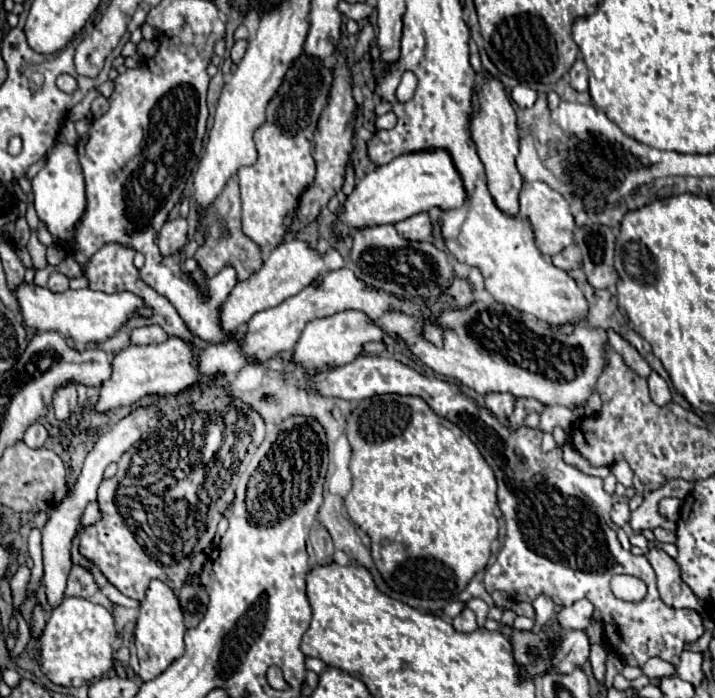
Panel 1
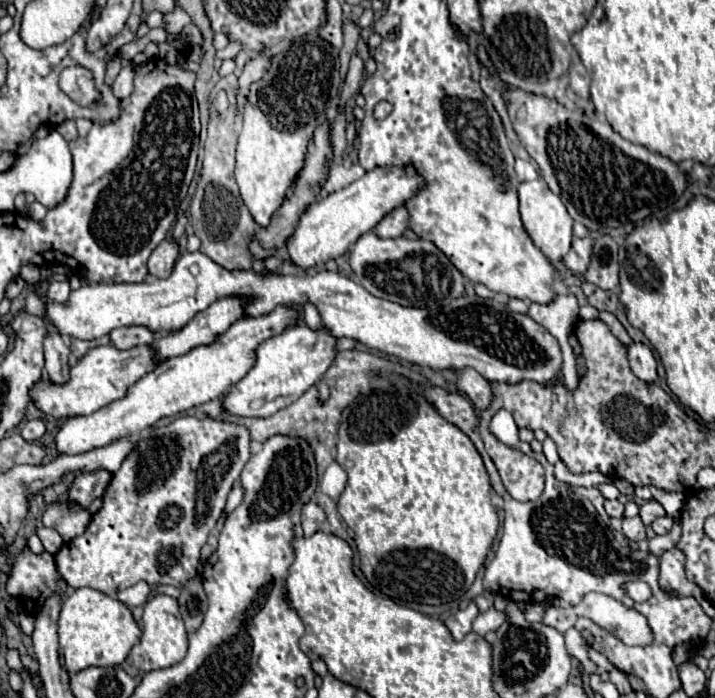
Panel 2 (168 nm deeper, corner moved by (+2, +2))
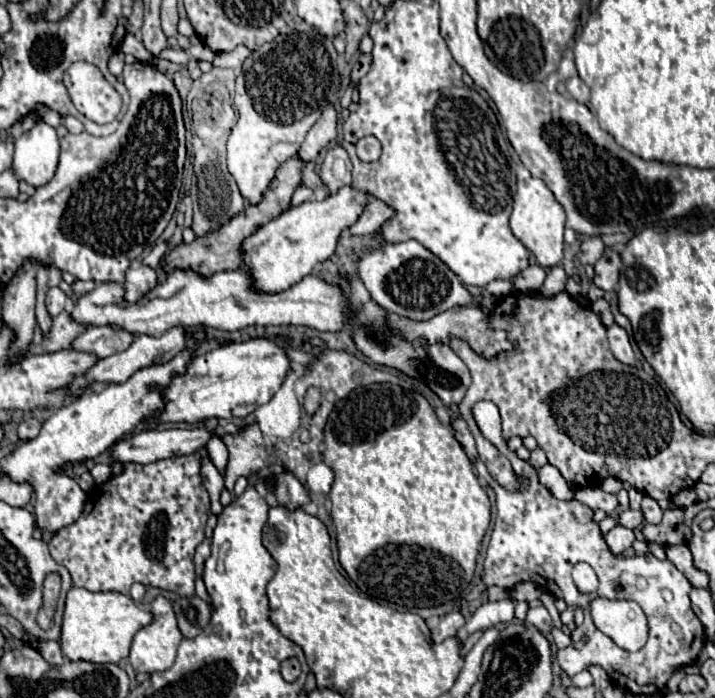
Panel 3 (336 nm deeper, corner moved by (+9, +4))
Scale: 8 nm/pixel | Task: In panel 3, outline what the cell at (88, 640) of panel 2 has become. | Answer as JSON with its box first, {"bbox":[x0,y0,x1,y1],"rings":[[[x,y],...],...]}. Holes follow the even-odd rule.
{"bbox":[61,587,153,663],"rings":[[[71,587],[65,599],[63,625],[61,625],[61,651],[71,661],[91,661],[91,663],[119,663],[129,657],[133,635],[139,627],[153,621],[153,615],[139,607],[131,597],[123,593],[91,593],[81,587]]]}

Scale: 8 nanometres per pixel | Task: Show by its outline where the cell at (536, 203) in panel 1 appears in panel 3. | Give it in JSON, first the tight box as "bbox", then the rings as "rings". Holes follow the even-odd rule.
{"bbox":[511,177,565,267],"rings":[[[531,177],[527,181],[517,181],[517,193],[513,199],[513,213],[511,213],[511,231],[513,235],[535,255],[539,265],[543,267],[555,267],[561,263],[563,257],[563,225],[565,225],[565,213],[559,201],[555,201],[555,195],[539,181],[537,177]]]}

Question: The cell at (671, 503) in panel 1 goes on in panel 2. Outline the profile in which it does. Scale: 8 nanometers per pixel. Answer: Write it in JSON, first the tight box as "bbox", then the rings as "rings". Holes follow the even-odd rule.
{"bbox":[640,501,666,525],"rings":[[[646,501],[642,507],[640,507],[640,519],[642,519],[642,523],[644,525],[650,525],[656,517],[662,517],[662,515],[666,515],[666,511],[664,511],[664,507],[658,503],[658,501]]]}

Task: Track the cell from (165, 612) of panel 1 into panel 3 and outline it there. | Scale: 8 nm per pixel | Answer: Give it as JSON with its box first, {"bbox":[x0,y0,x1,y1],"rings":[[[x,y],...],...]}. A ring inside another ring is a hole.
{"bbox":[129,597,183,673],"rings":[[[155,597],[153,603],[149,605],[153,621],[139,629],[137,635],[133,637],[133,645],[131,645],[131,655],[129,655],[129,663],[137,673],[155,673],[155,671],[165,671],[173,665],[175,655],[177,655],[177,647],[183,639],[177,621],[175,621],[175,613],[171,607],[171,601],[167,601],[165,597]]]}

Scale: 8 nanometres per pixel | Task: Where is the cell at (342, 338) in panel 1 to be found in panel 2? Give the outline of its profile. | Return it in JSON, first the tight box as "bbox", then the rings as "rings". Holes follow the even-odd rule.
{"bbox":[222,325,336,417],"rings":[[[306,325],[290,327],[276,337],[262,341],[256,347],[254,367],[248,371],[246,377],[242,377],[222,395],[222,409],[228,411],[230,415],[240,415],[240,417],[270,417],[276,411],[280,411],[282,407],[288,407],[290,403],[294,403],[306,389],[310,389],[314,383],[318,383],[322,379],[322,375],[326,373],[326,369],[330,367],[330,363],[334,361],[334,355],[336,355],[336,339],[326,329],[320,329],[316,333]]]}

